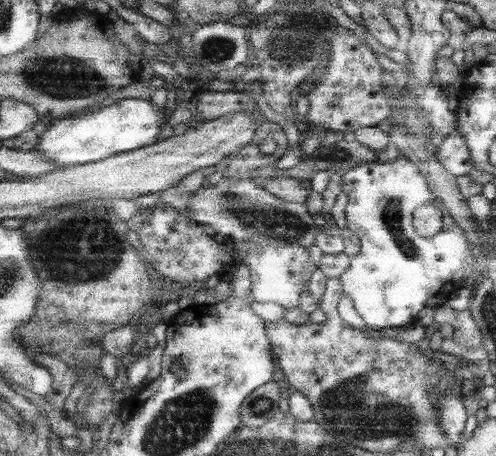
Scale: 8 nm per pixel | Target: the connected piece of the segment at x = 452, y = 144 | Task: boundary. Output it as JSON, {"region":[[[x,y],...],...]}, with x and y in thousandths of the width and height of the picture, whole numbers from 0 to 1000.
{"region":[[[911,289],[881,320],[881,349],[919,388],[944,384],[956,371],[946,325],[927,289]]]}

